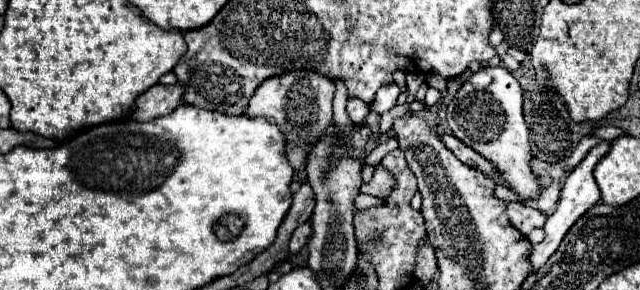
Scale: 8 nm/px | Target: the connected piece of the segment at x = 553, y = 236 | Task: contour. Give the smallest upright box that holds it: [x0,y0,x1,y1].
[528,141,610,269]

